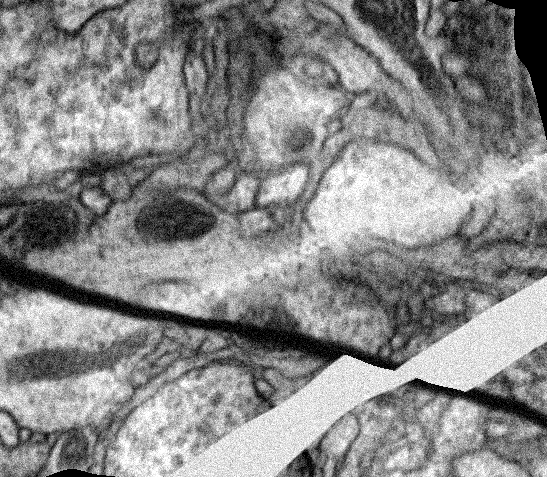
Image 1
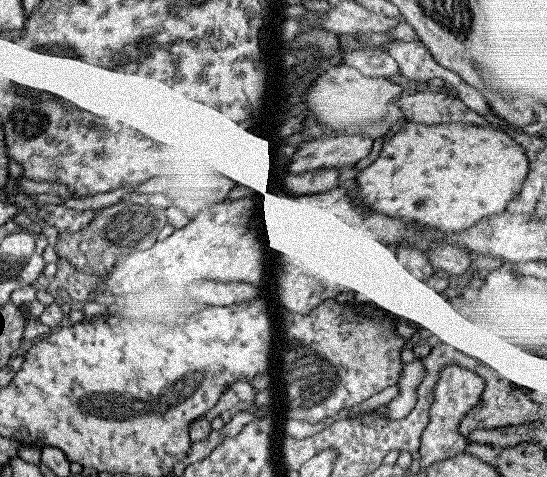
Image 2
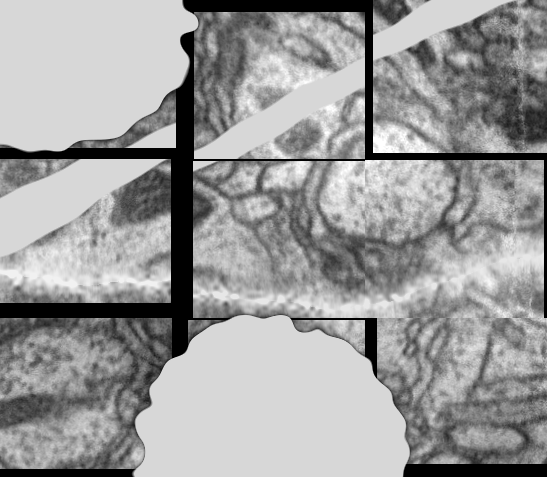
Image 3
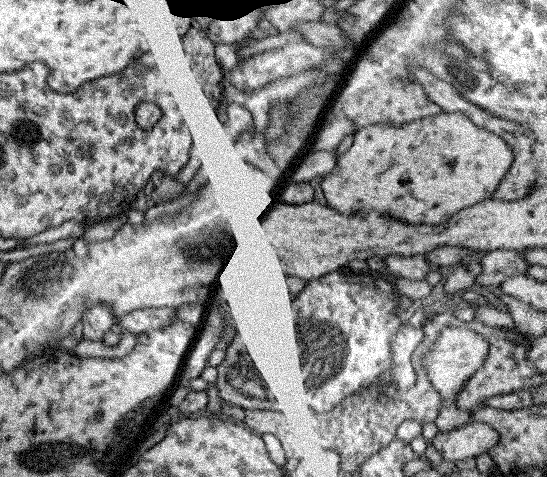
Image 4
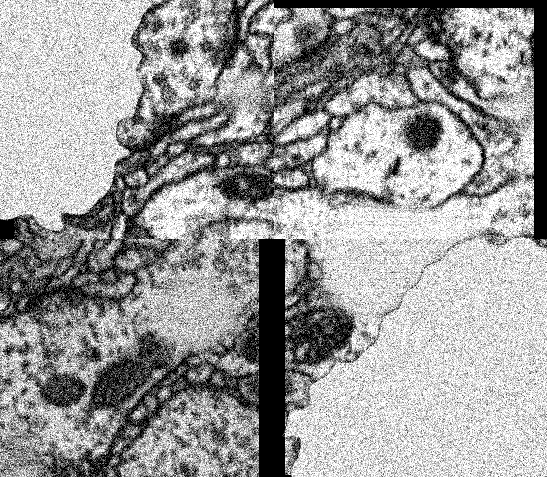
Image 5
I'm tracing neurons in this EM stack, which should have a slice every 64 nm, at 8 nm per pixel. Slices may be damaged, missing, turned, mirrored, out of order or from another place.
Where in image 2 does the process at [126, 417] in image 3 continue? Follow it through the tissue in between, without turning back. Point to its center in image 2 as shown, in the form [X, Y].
[201, 429]

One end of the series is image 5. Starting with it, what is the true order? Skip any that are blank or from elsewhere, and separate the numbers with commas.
5, 4, 2, 1, 3

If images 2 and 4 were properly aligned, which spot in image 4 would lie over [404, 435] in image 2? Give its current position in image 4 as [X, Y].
[414, 410]

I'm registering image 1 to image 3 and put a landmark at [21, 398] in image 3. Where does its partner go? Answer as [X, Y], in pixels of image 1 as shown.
[35, 353]

